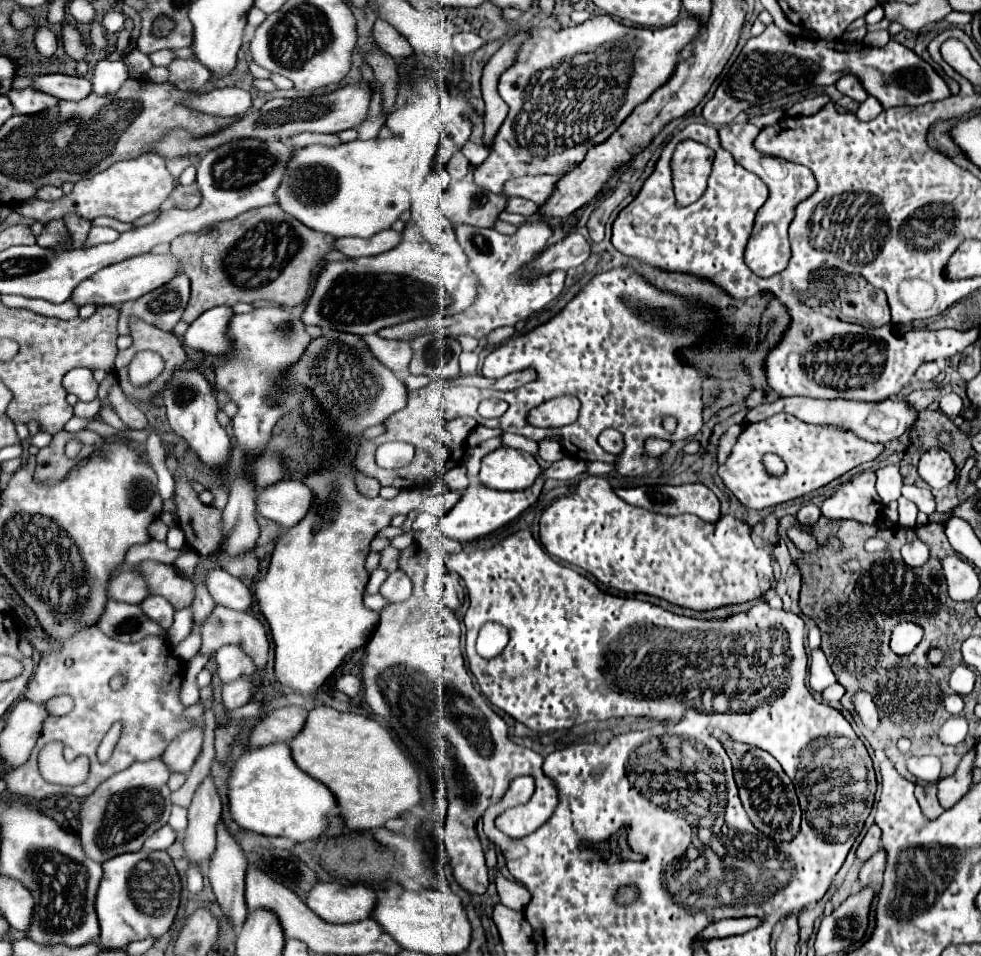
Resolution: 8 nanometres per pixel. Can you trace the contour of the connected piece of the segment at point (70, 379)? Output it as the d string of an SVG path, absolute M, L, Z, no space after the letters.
M73 368L65 374L63 386L67 392L75 394L81 402L91 402L97 398L99 384L93 378L93 372L89 368Z

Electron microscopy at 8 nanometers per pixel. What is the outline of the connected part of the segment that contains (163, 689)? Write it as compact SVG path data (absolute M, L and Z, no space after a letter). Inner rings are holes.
M97 626L81 630L79 634L69 638L61 646L59 652L41 658L39 668L31 676L31 682L27 684L27 690L25 690L25 698L33 702L47 702L53 696L69 694L75 700L75 708L67 716L51 716L43 724L43 734L35 750L31 752L31 758L23 766L3 776L3 780L7 782L7 790L19 796L25 796L29 800L43 800L49 796L85 798L93 794L93 790L103 780L125 770L133 762L159 758L165 752L167 744L177 734L181 734L183 730L189 730L191 724L195 724L181 716L185 710L179 702L183 676L185 676L185 664L173 656L169 644L161 638L145 638L143 642L123 644L123 642L115 642L113 638L107 638ZM65 658L73 658L73 664L65 666L63 664ZM113 676L125 678L123 688L111 690L109 680ZM115 722L123 724L123 732L119 736L119 742L109 762L101 764L97 760L97 746L101 744L103 734L107 734L107 730ZM53 740L65 742L67 760L73 760L79 754L85 754L89 758L91 770L83 784L59 786L59 784L49 784L43 780L37 768L37 754L47 742L53 742Z

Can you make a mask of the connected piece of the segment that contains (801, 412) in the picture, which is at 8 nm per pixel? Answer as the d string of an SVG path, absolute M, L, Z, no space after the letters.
M789 396L789 398L779 398L777 402L771 404L761 404L753 410L749 410L745 424L765 420L773 414L787 412L797 416L799 420L813 424L813 426L835 426L843 430L851 430L855 436L867 442L879 442L887 444L893 438L899 438L905 430L911 428L915 422L915 410L905 402L905 400L881 400L881 402L857 402L857 400L819 400L819 398L807 398L807 396Z

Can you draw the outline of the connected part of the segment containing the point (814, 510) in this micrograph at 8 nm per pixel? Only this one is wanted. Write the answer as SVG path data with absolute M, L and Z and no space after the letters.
M807 504L807 506L803 506L799 512L797 512L797 522L801 524L801 526L811 526L811 524L815 524L817 520L819 520L819 516L821 516L821 512L819 512L819 508L815 506L815 504Z

